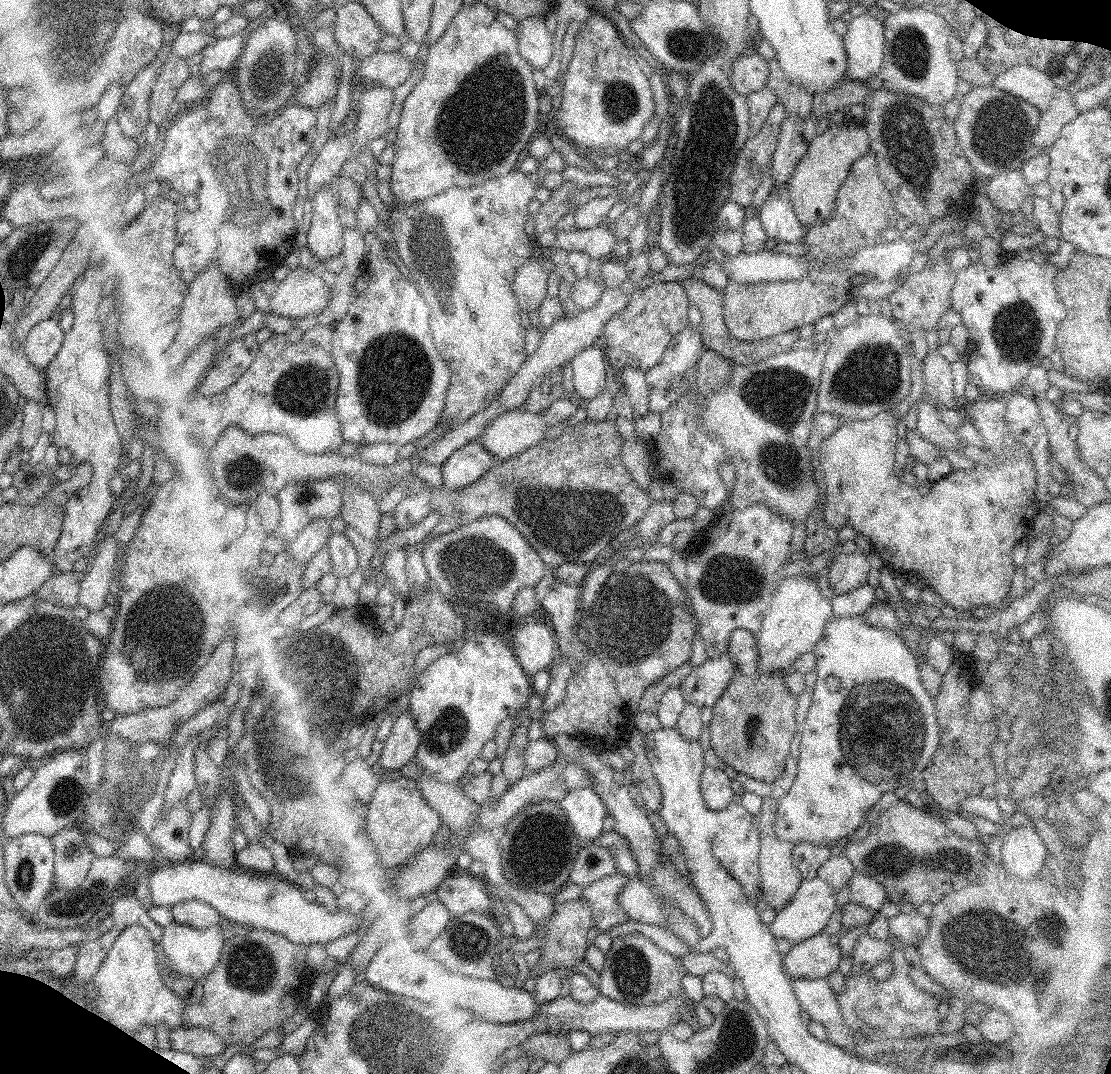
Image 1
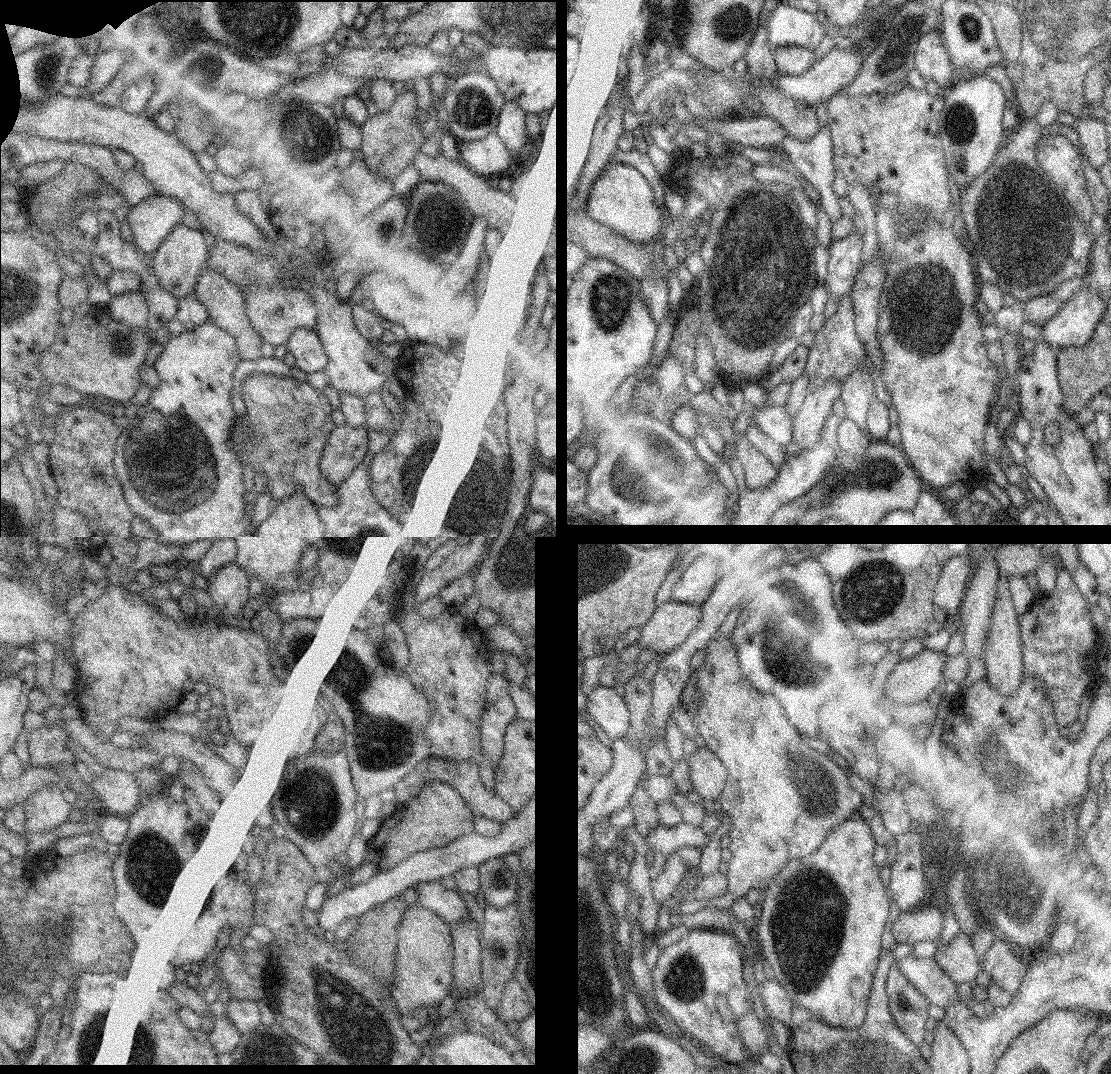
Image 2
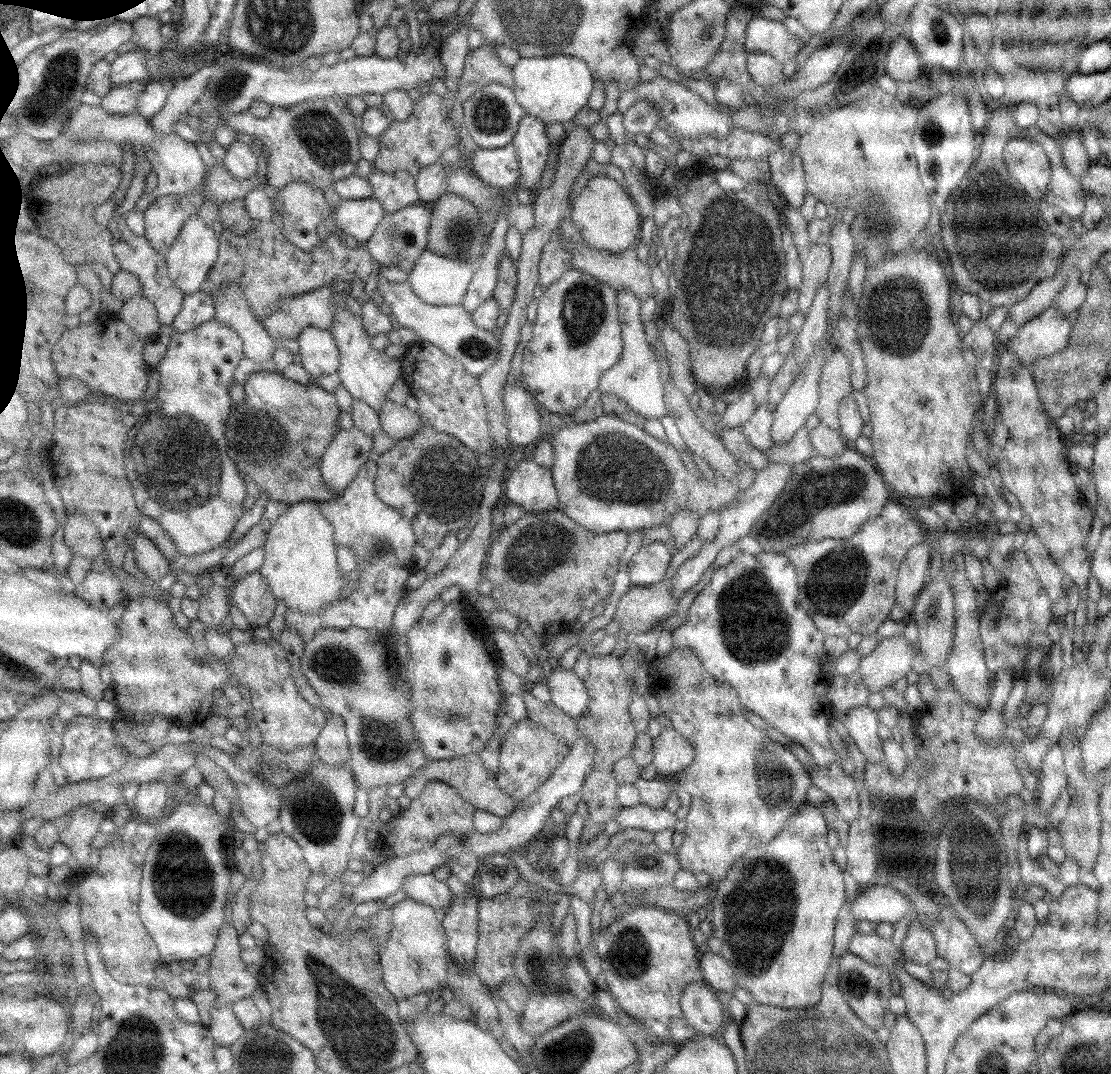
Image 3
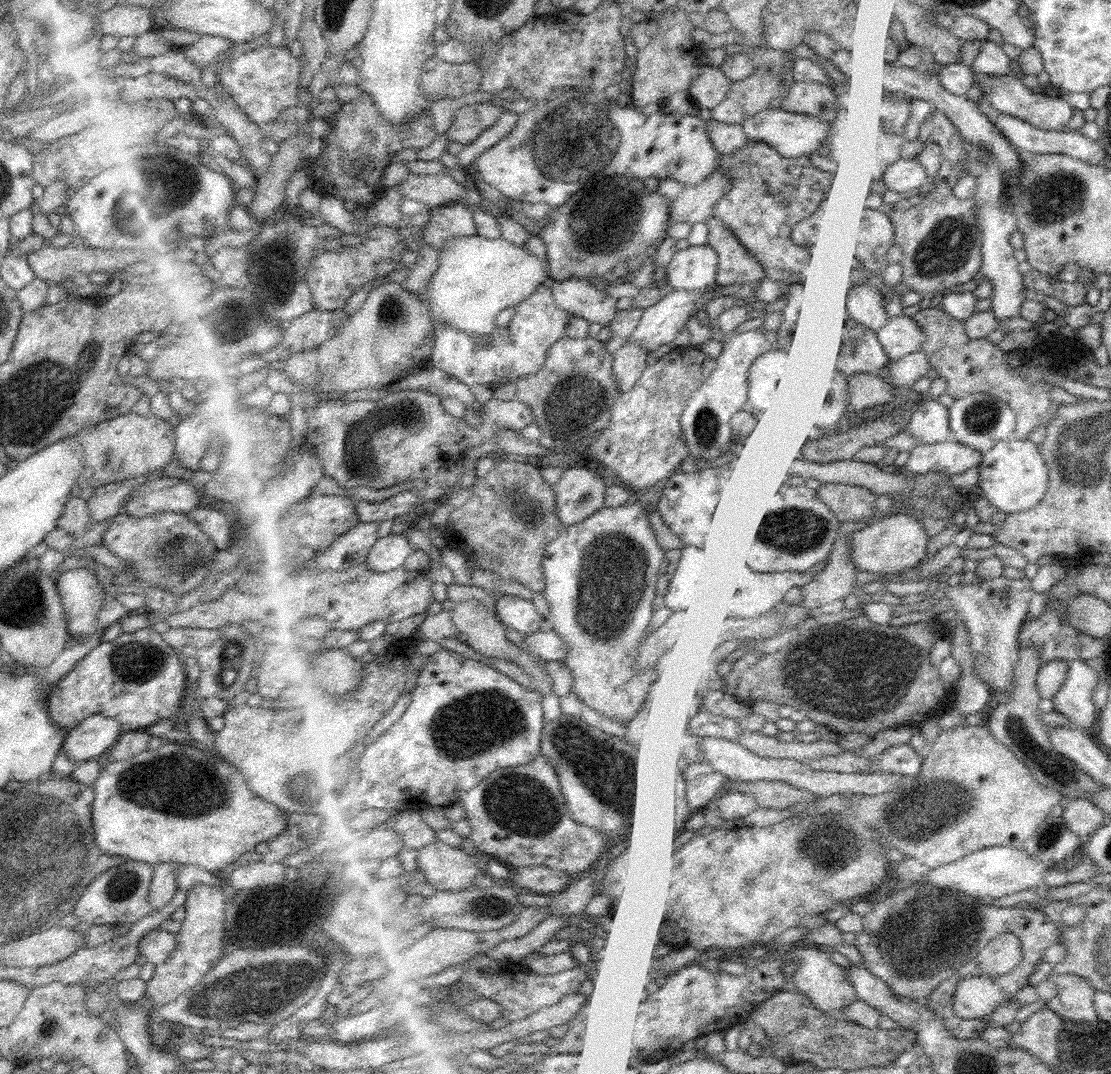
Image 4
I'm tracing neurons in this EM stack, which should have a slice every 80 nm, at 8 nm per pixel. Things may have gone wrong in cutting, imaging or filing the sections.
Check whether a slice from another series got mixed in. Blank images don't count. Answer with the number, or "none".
none

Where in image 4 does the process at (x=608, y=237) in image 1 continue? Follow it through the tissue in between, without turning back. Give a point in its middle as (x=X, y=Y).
(x=272, y=673)

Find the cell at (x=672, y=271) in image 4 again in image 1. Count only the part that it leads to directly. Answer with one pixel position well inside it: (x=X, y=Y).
(x=716, y=792)

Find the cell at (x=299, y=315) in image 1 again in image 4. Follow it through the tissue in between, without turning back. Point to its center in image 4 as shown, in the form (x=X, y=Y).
(x=446, y=867)

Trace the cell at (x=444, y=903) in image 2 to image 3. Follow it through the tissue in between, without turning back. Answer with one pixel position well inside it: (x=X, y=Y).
(x=438, y=894)

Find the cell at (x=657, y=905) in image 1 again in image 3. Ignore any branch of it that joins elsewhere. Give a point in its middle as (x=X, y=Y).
(x=358, y=219)

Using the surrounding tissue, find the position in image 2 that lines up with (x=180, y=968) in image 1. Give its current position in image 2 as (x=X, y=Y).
(x=793, y=1)

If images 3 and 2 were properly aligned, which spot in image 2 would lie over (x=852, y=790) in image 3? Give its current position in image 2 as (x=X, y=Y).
(x=898, y=809)

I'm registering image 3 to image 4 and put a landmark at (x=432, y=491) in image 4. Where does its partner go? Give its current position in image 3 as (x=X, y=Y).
(x=509, y=644)

